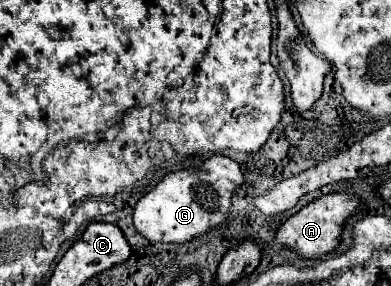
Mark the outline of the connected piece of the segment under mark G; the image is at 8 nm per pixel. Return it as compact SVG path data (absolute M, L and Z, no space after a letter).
M212 156L200 170L178 170L166 174L134 208L134 226L150 242L186 244L204 236L212 228L220 228L232 210L232 196L244 184L244 174L238 162L226 156Z

